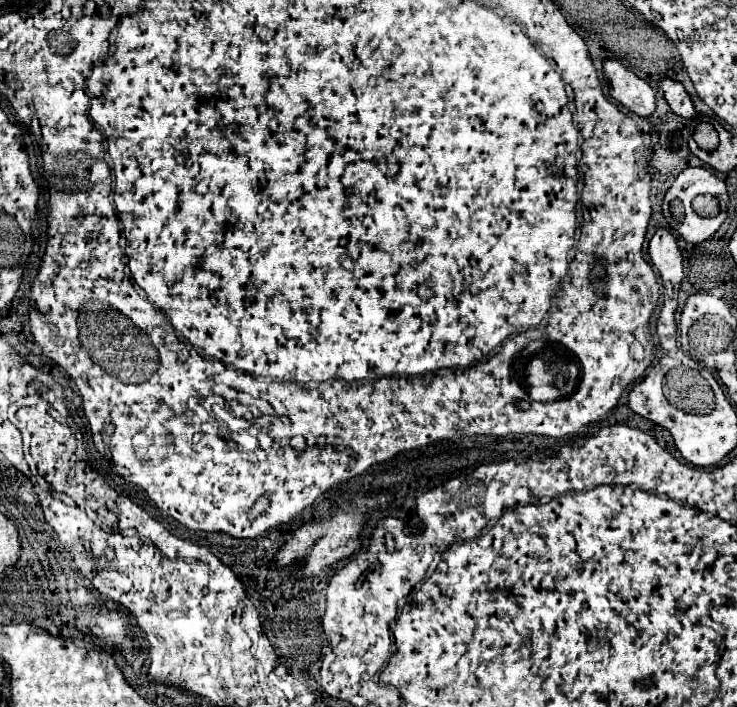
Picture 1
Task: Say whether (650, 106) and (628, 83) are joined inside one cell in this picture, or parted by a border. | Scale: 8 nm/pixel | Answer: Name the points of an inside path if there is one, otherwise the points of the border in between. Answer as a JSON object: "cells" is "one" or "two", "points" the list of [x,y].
{"cells":"one","points":[[641,91]]}

